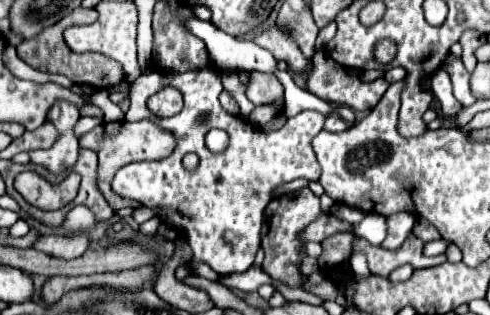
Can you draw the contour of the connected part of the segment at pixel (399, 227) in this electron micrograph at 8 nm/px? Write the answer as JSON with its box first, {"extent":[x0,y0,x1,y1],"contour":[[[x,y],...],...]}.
{"extent":[381,211,415,249],"contour":[[[407,211],[389,215],[389,239],[385,239],[381,247],[385,247],[385,249],[401,247],[403,241],[407,239],[407,235],[411,233],[413,225],[415,225],[415,217],[409,215]]]}

